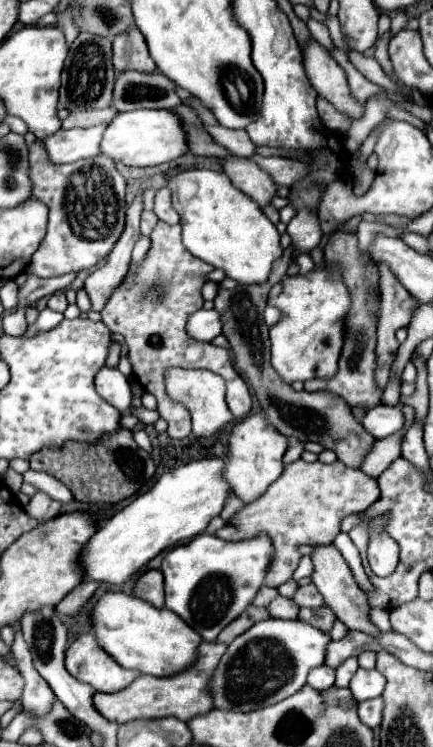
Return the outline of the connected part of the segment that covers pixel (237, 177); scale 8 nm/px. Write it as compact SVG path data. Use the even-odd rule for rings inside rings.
M224 157L220 163L236 189L252 197L260 207L270 205L270 199L276 195L276 185L266 171L262 171L254 161L242 157Z

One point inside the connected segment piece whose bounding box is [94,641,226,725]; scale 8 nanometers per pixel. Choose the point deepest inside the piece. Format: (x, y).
(185, 695)

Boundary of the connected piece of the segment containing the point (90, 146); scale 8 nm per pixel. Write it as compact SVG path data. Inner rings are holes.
M104 125L90 129L58 129L54 135L42 139L42 145L48 153L50 163L74 163L80 159L88 159L100 153L100 139L104 133Z

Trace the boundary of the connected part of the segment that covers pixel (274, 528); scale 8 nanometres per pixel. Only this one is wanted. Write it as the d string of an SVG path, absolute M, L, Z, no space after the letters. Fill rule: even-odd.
M298 459L282 471L264 495L244 505L222 529L216 531L216 535L226 541L240 541L258 533L270 535L276 553L264 585L280 587L292 579L292 573L302 559L302 553L298 551L300 545L330 545L340 533L342 519L366 511L378 497L378 481L364 475L360 469L350 469L340 461L324 465L320 461L306 463Z

